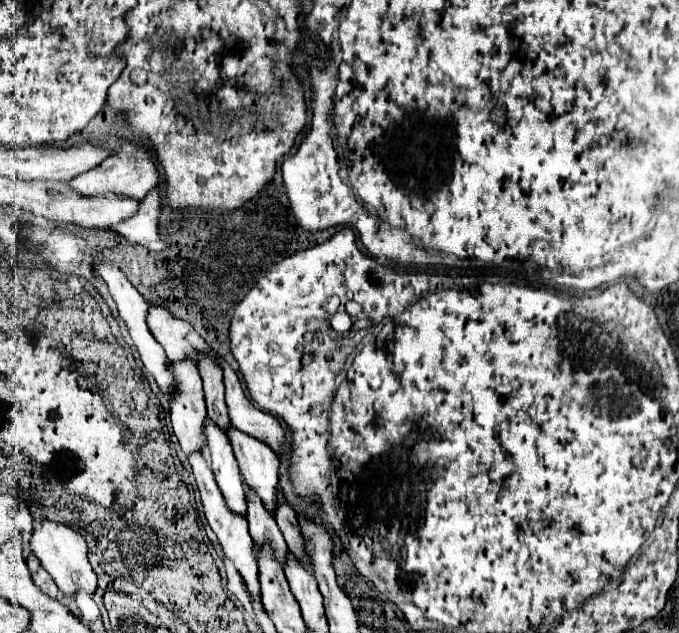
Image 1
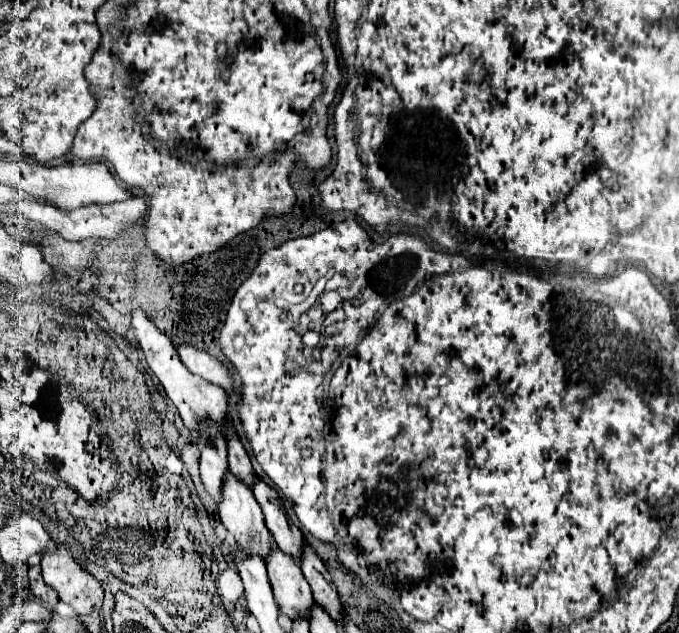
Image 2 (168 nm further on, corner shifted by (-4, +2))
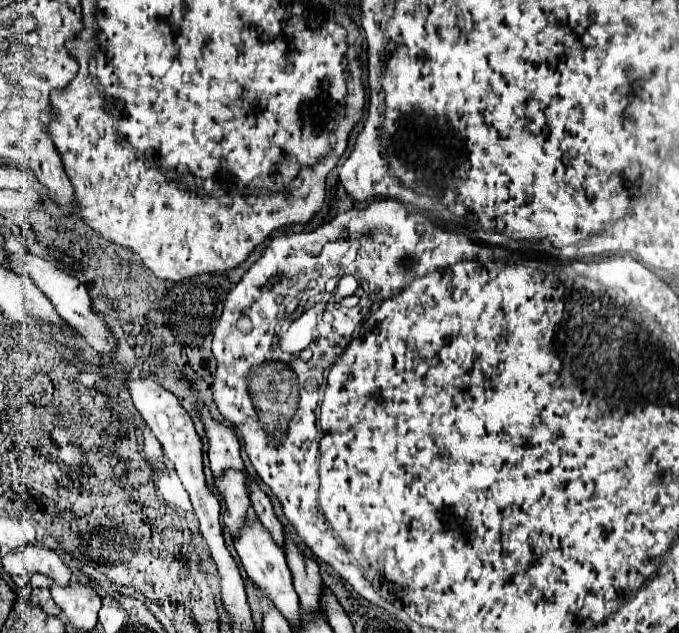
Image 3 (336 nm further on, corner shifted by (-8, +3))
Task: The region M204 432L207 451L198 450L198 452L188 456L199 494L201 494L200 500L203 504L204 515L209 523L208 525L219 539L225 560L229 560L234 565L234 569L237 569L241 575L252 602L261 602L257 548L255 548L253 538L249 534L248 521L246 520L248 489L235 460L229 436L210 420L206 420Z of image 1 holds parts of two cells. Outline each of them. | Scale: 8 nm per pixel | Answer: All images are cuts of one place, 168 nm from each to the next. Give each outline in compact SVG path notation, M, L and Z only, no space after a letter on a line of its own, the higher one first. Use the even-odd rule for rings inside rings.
M206 420L204 432L210 469L225 498L225 504L230 512L246 518L248 489L235 460L229 436L210 420Z
M198 450L198 452L192 453L188 457L192 473L195 476L194 479L197 482L199 494L201 494L200 500L203 504L204 515L209 523L208 525L213 530L213 533L217 535L217 539L219 539L218 541L223 550L223 555L225 555L225 560L229 560L234 565L234 569L237 569L239 575L241 575L244 586L246 586L246 591L250 594L250 598L252 598L252 602L261 602L262 594L256 557L257 548L255 548L253 538L249 534L248 521L246 518L230 512L227 504L225 504L225 498L215 482L212 469L210 469L207 451L201 452L201 450Z

